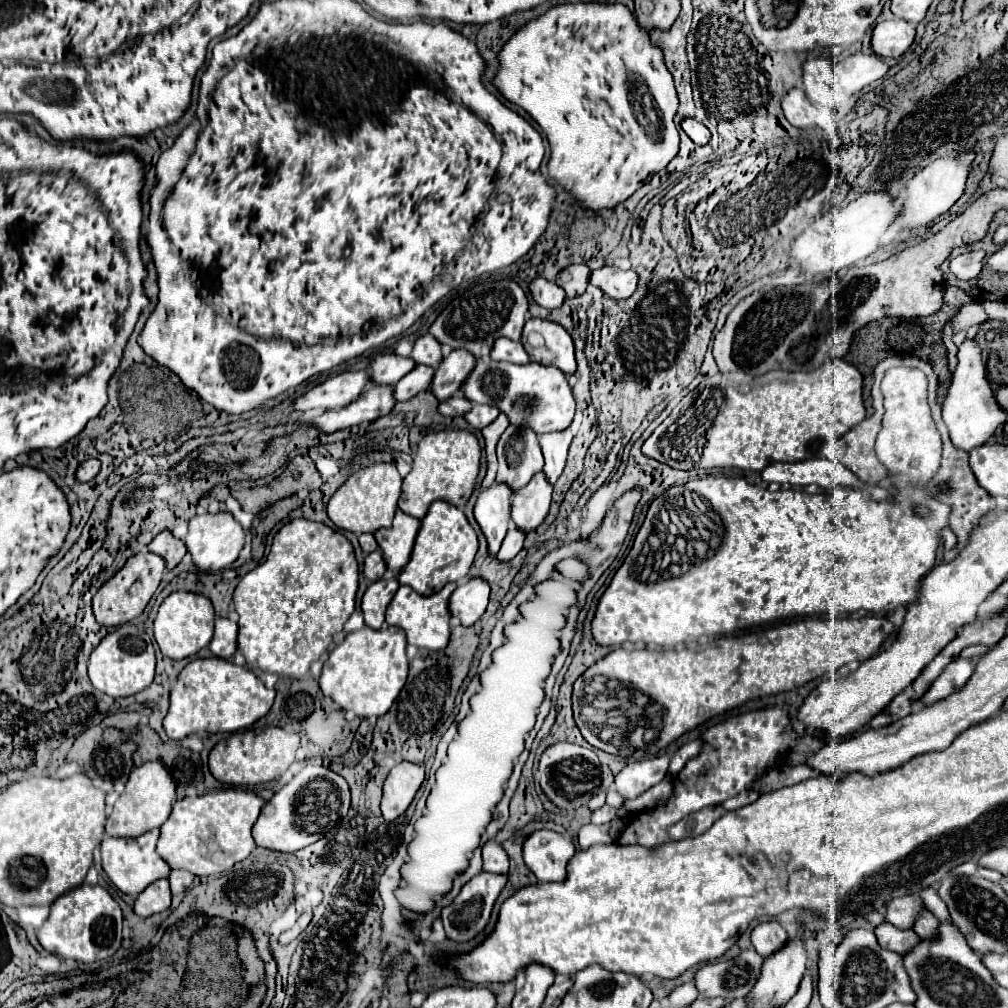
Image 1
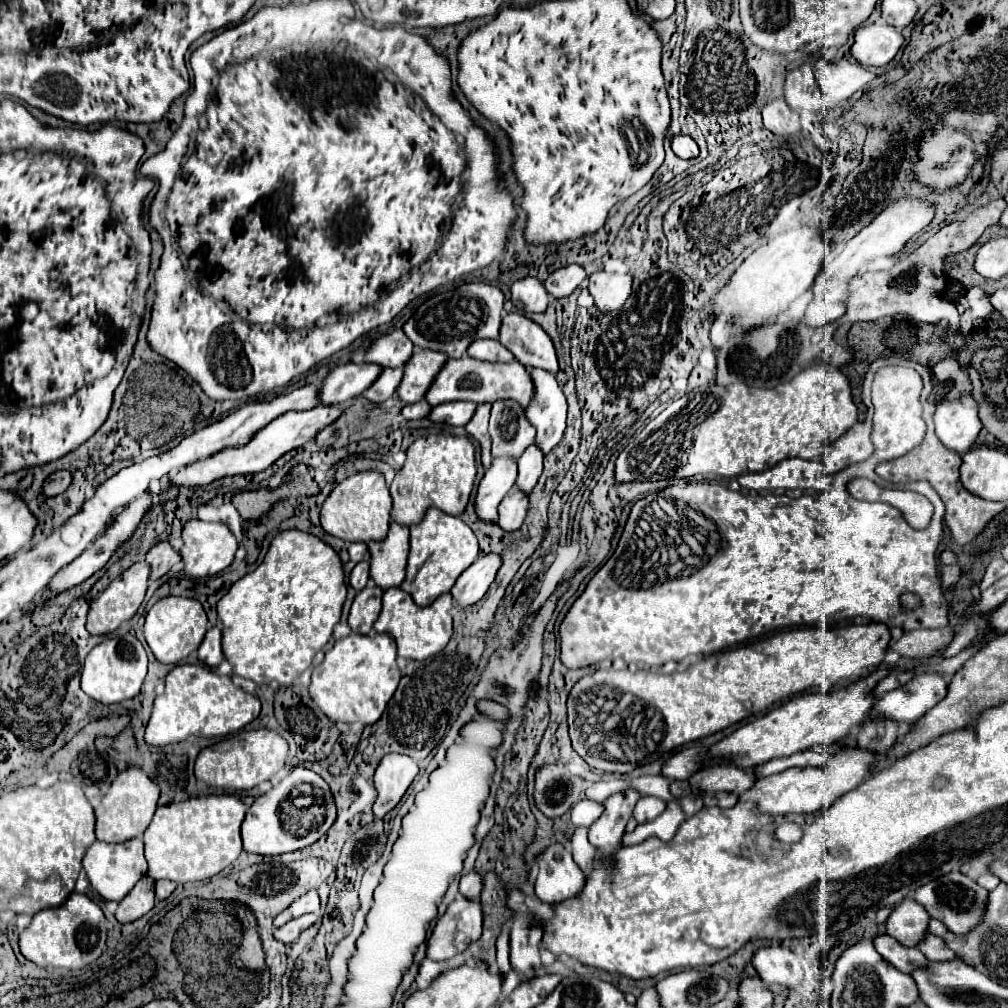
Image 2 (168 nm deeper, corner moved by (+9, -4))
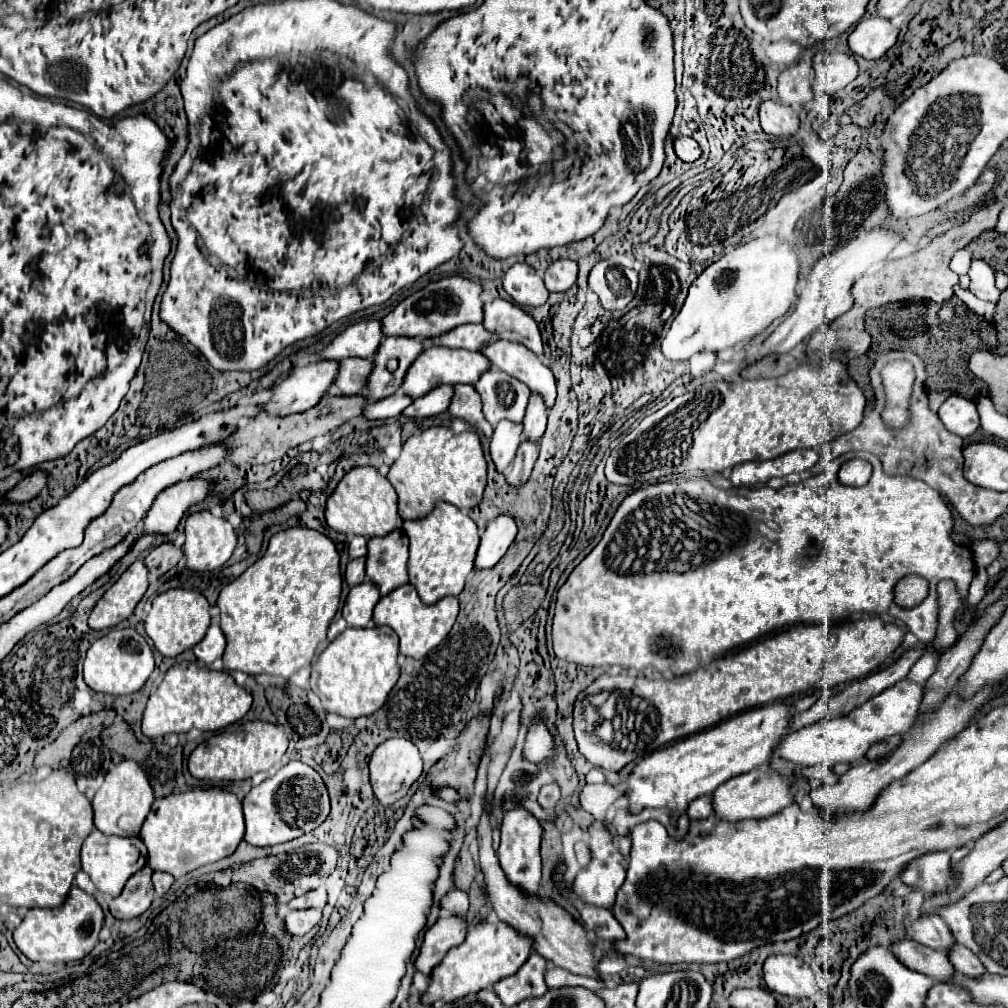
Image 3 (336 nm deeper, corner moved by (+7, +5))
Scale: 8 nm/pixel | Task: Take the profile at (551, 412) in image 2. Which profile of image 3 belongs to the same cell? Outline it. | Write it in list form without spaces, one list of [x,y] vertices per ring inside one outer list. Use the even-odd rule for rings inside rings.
[[[497,339],[485,345],[483,349],[479,349],[479,353],[485,353],[485,357],[491,361],[493,367],[517,377],[531,391],[541,393],[545,399],[545,405],[553,407],[555,397],[557,397],[553,373],[527,347],[513,341]]]

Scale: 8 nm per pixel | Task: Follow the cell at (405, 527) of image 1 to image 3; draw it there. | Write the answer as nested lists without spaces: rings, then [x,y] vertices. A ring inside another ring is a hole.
[[[395,529],[385,537],[369,539],[365,569],[381,595],[407,583],[407,553],[409,539],[401,529]]]

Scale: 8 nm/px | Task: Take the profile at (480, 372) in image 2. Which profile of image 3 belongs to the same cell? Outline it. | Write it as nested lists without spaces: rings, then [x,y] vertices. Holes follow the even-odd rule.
[[[425,347],[425,351],[411,363],[411,369],[407,369],[407,377],[403,377],[403,385],[399,387],[405,395],[409,395],[411,399],[417,399],[421,395],[425,395],[427,391],[431,391],[435,385],[441,383],[475,383],[479,379],[479,375],[483,371],[487,371],[491,367],[491,363],[487,361],[487,357],[483,357],[477,351],[465,351],[465,349],[449,349],[449,347]]]

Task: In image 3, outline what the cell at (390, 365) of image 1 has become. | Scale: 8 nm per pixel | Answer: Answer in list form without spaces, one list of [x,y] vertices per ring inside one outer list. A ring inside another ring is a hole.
[[[335,361],[309,363],[305,367],[293,367],[287,377],[271,387],[271,397],[259,403],[265,415],[293,415],[317,405],[333,383],[337,373]]]

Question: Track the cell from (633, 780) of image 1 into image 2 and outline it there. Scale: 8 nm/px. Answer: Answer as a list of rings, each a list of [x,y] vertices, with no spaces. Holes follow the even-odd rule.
[[[627,788],[623,792],[611,794],[603,802],[603,814],[589,828],[589,842],[597,846],[597,856],[609,856],[621,846],[621,836],[625,832],[625,824],[633,814],[633,806],[641,798],[641,792],[635,788]]]

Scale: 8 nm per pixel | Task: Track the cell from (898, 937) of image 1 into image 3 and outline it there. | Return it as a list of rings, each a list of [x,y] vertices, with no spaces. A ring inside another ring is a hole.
[[[903,939],[895,943],[891,951],[895,953],[895,957],[899,957],[899,961],[903,961],[907,969],[923,973],[937,983],[949,983],[955,975],[955,969],[945,951],[935,951],[913,939]]]

